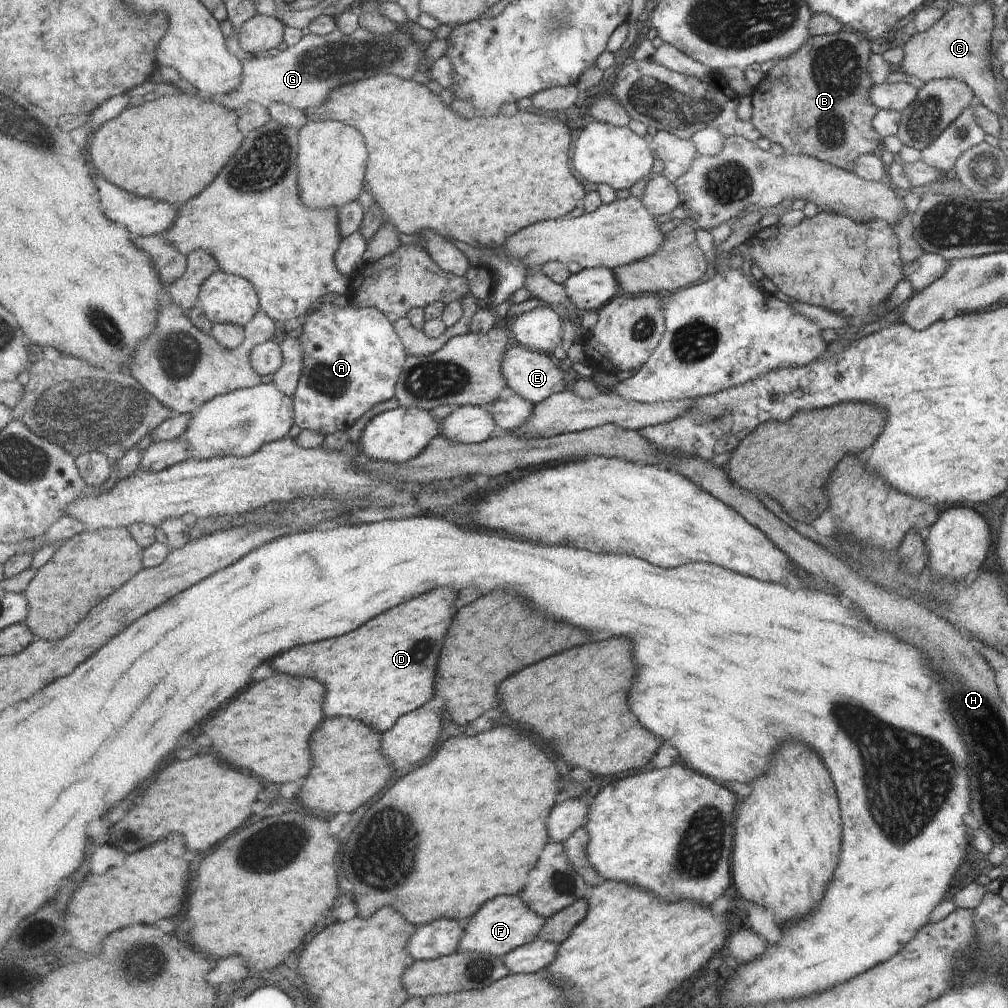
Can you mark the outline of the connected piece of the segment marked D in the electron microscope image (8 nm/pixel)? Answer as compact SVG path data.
M439 588L369 620L347 636L279 654L271 660L271 666L277 672L321 680L327 688L327 718L349 716L379 732L387 732L401 716L421 708L436 694L437 688L433 690L435 666L441 642L457 612L453 602L453 590Z

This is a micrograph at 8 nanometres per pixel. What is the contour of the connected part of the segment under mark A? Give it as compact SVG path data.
M321 303L301 326L298 339L303 348L305 366L293 397L293 410L295 424L302 430L315 430L323 436L341 430L347 431L371 408L396 396L396 388L400 384L408 356L394 323L379 308L360 309L351 304L339 307L333 303Z

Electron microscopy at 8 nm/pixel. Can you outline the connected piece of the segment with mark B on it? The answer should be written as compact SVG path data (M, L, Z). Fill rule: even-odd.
M839 29L833 34L807 38L791 56L777 61L753 87L750 94L751 124L765 140L778 144L787 155L807 155L849 171L853 158L859 154L872 154L881 140L870 123L878 111L869 104L869 88L874 84L865 64L870 54L869 41L850 30Z

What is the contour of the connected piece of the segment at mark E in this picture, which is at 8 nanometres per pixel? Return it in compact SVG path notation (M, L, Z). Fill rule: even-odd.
M513 343L505 354L501 374L505 375L508 387L523 396L525 400L538 405L554 394L563 392L567 388L565 384L566 363L555 361L552 355L541 351L529 349L518 343Z

